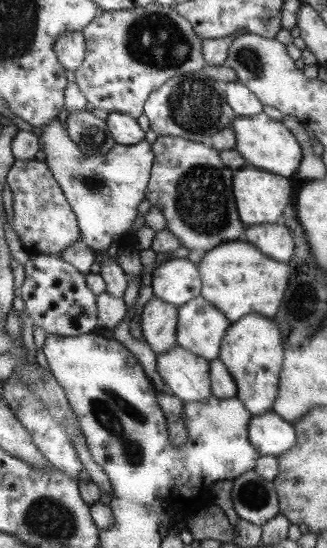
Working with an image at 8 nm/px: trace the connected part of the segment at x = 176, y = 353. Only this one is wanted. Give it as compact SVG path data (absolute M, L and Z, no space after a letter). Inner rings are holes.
M181 346L156 354L156 368L166 390L183 403L206 401L212 381L208 361Z

